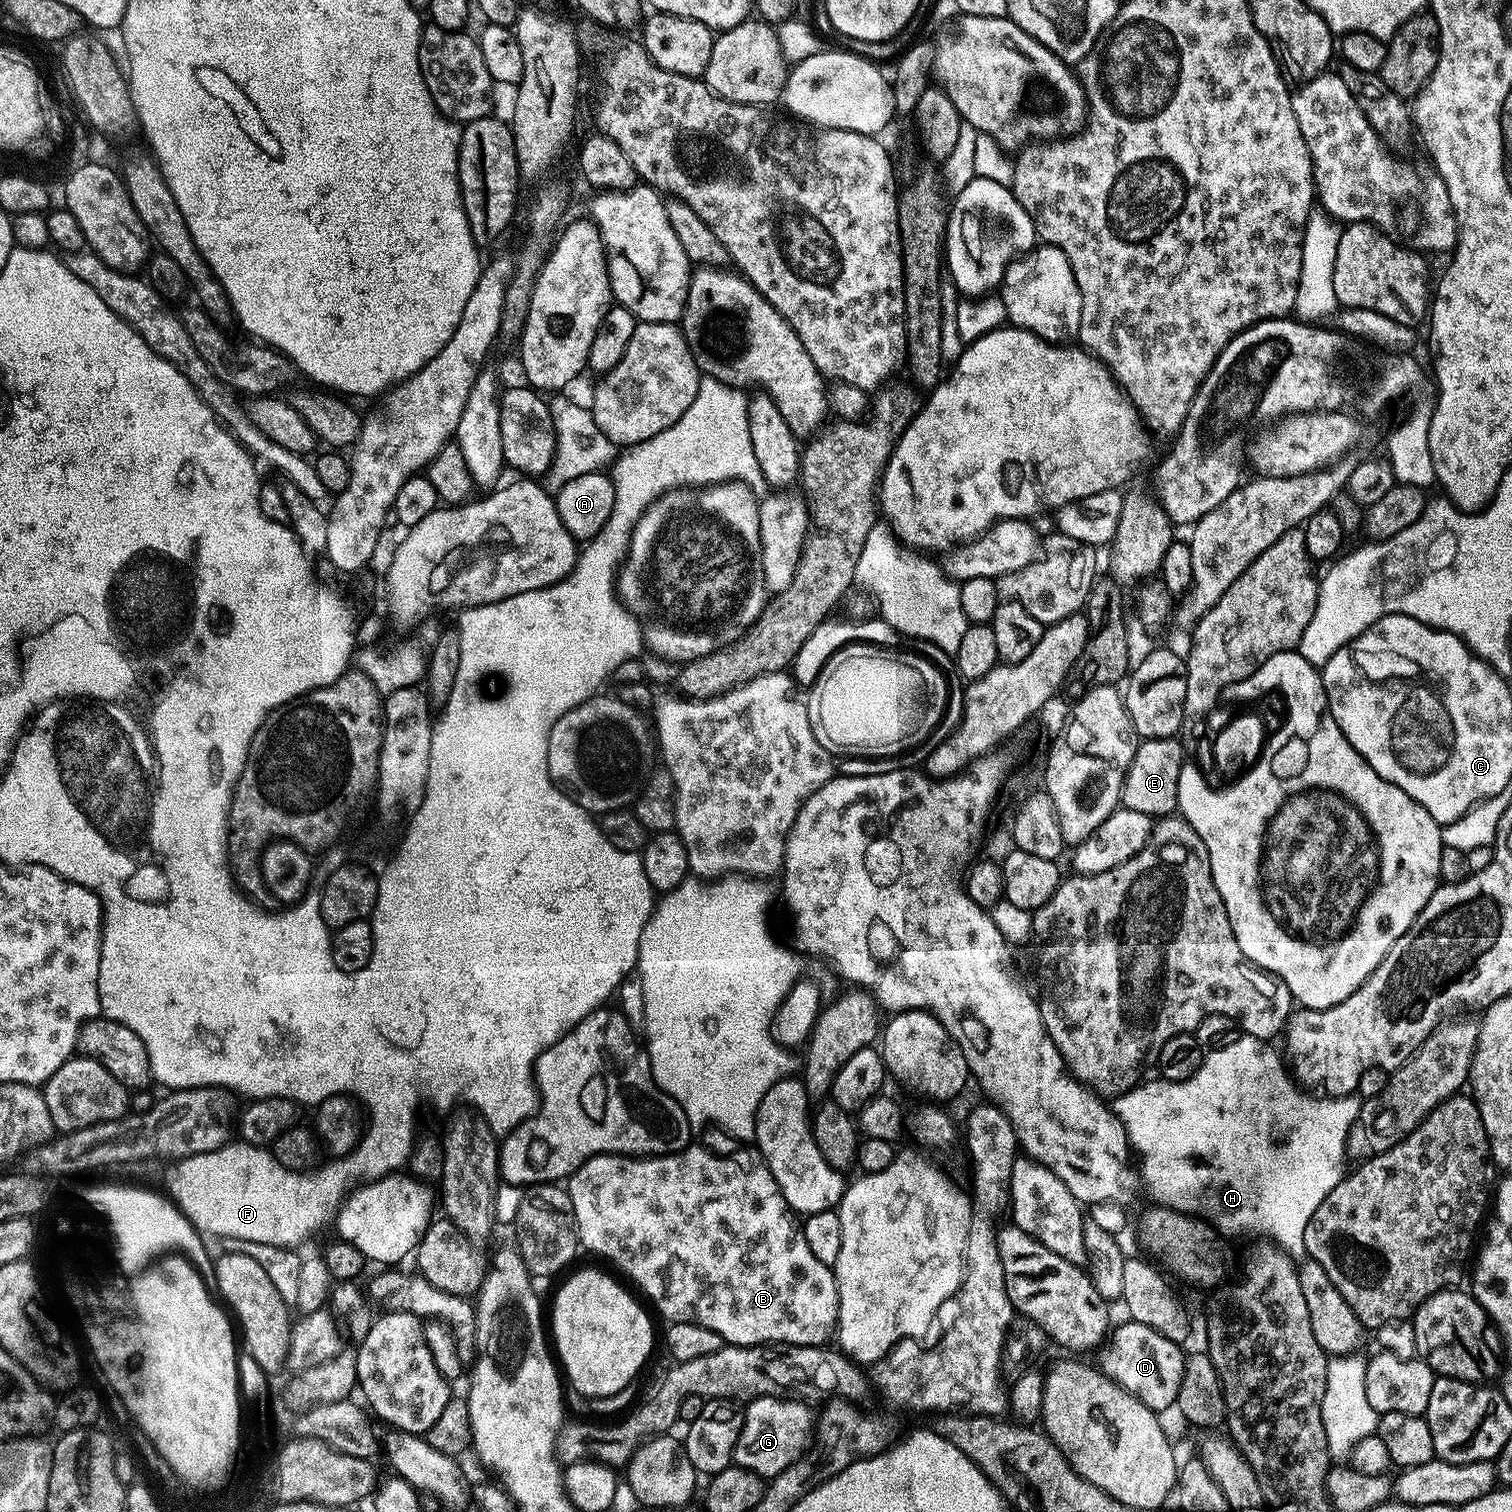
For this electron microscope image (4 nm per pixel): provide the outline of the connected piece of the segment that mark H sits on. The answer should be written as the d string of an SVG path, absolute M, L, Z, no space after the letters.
M1242 1034L1236 1044L1211 1049L1200 1063L1200 1068L1190 1078L1185 1080L1155 1078L1156 1080L1150 1081L1149 1084L1141 1082L1130 1091L1115 1097L1110 1107L1122 1122L1124 1132L1128 1135L1131 1151L1140 1155L1140 1172L1144 1175L1144 1184L1148 1187L1149 1194L1156 1199L1153 1201L1157 1205L1185 1212L1188 1216L1198 1216L1201 1220L1208 1221L1225 1238L1240 1236L1243 1232L1254 1232L1256 1236L1262 1235L1279 1244L1289 1256L1300 1258L1305 1255L1304 1235L1314 1210L1322 1206L1326 1194L1330 1194L1330 1190L1334 1190L1334 1186L1338 1186L1338 1182L1346 1175L1344 1142L1348 1137L1350 1126L1358 1118L1362 1100L1356 1094L1333 1096L1323 1098L1324 1100L1319 1100L1316 1094L1305 1094L1294 1083L1281 1053L1279 1056L1272 1047L1273 1045L1267 1040L1259 1040Z

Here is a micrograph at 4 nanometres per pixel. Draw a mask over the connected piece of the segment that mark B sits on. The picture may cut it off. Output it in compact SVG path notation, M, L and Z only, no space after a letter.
M689 1146L682 1152L672 1152L668 1156L649 1156L637 1158L619 1154L592 1156L581 1168L567 1177L566 1187L570 1194L570 1202L574 1206L576 1219L576 1235L579 1243L584 1244L592 1252L605 1256L612 1264L617 1264L646 1295L652 1299L651 1307L665 1316L665 1321L677 1324L690 1322L698 1326L706 1326L706 1330L714 1330L729 1344L815 1344L824 1346L836 1335L836 1319L838 1318L838 1286L835 1271L829 1265L818 1262L806 1246L803 1227L796 1224L786 1198L768 1169L767 1164L740 1165L728 1156L715 1156L708 1148Z

